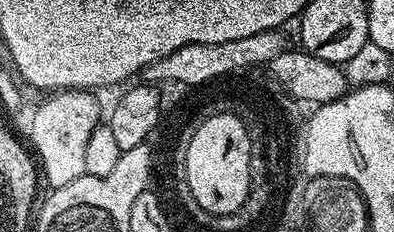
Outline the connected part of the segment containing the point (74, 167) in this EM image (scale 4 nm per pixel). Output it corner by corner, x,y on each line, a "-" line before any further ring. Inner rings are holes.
57,90
50,96
53,97
38,106
37,113
29,124
29,136
33,139
31,148
39,161
44,183
46,180
48,187
55,189
67,186
67,182
75,182
75,178
86,175
84,163
88,140
102,123
103,112
101,116
101,108
93,97
96,95
89,90

